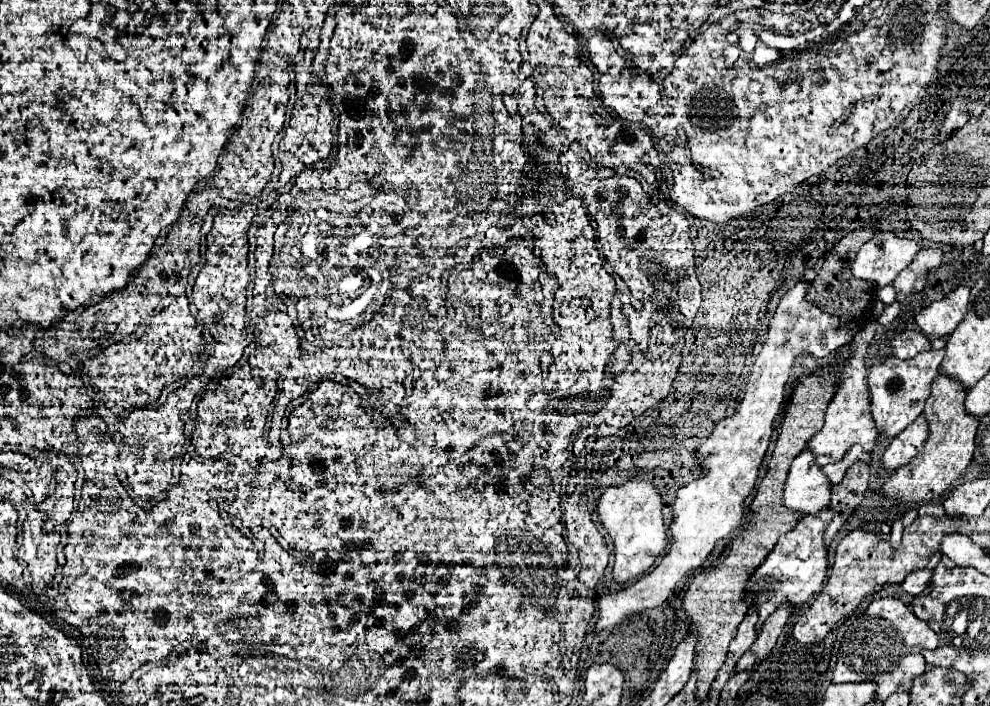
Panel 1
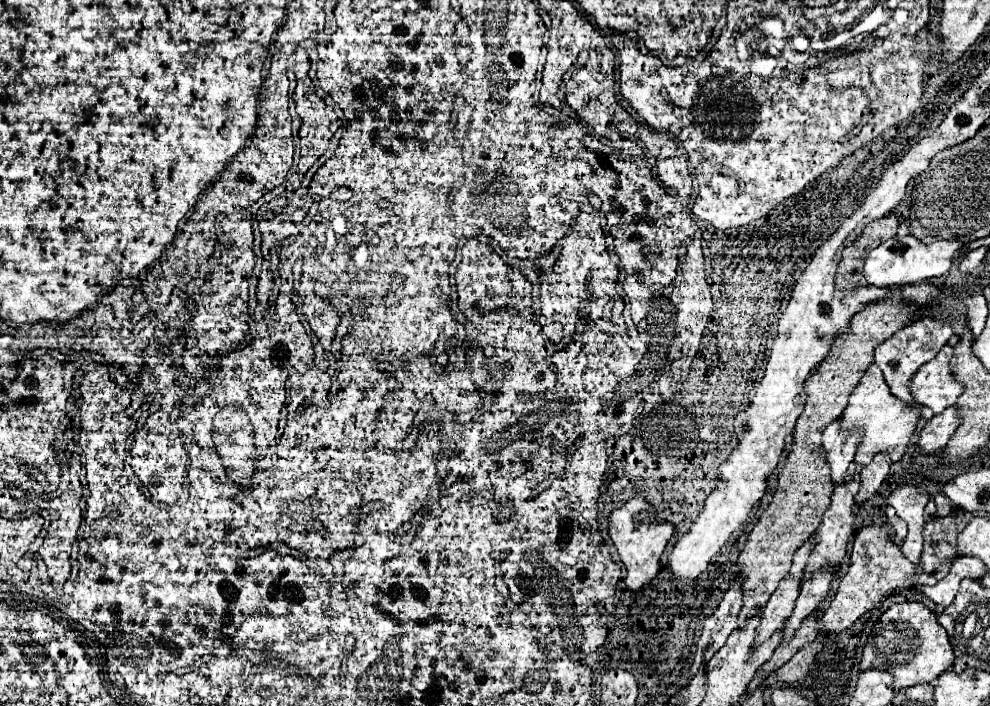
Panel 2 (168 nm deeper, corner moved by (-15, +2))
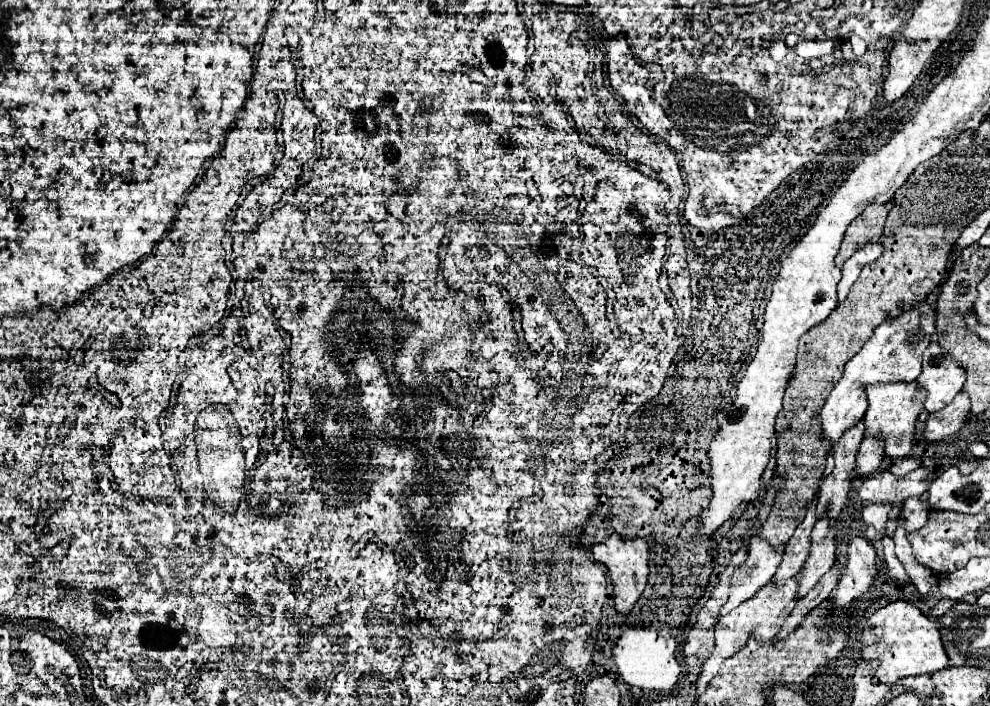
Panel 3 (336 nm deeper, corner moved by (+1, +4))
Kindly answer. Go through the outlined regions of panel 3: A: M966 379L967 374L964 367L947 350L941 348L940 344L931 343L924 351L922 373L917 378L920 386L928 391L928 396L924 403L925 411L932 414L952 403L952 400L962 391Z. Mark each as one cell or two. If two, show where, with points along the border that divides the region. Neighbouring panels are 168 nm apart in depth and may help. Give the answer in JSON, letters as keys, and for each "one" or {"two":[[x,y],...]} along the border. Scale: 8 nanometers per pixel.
{"A":"one"}

